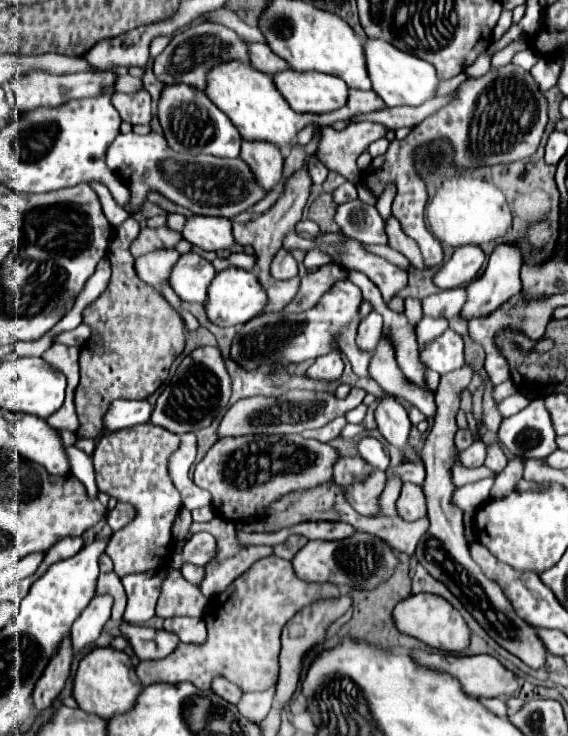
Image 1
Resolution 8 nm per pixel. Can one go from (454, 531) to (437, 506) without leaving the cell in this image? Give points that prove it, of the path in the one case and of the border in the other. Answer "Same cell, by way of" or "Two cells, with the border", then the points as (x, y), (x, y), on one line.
Same cell, by way of (450, 533)

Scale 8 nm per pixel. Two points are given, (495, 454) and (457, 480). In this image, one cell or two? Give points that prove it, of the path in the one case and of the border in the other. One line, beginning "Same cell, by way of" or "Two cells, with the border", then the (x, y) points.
Two cells, with the border (484, 465), (486, 466), (486, 468), (489, 468), (492, 472), (495, 472), (497, 475)

